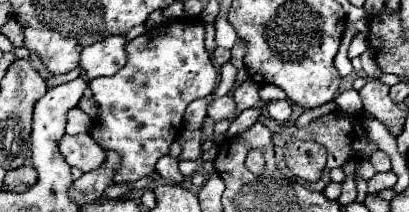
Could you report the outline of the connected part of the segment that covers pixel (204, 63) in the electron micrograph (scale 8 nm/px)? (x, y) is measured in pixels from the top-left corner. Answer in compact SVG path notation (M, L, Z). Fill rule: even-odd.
M166 21L128 43L128 55L132 59L112 77L96 77L88 83L94 93L94 101L100 107L98 123L94 125L92 137L106 149L114 149L122 155L122 167L116 171L116 183L136 181L154 173L156 161L168 153L172 141L178 137L184 111L188 103L198 97L206 97L216 89L218 71L204 49L204 23L200 21Z

